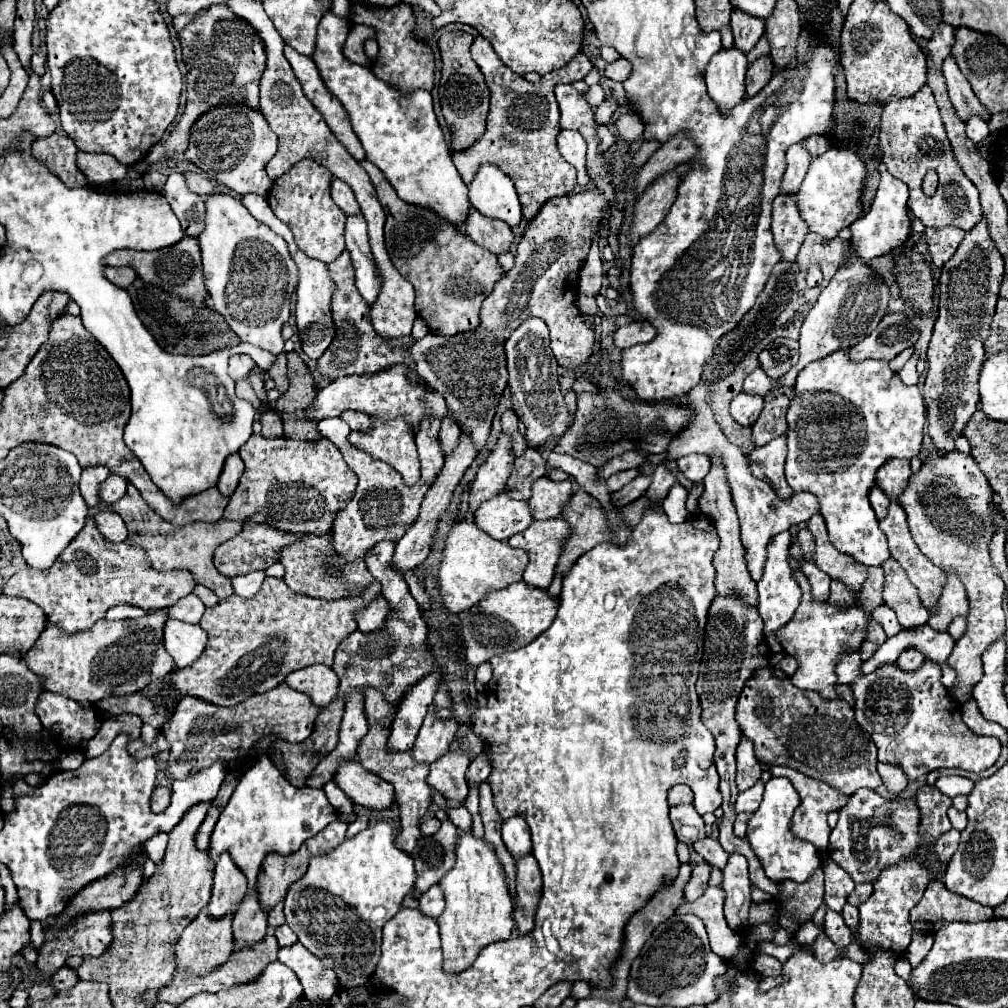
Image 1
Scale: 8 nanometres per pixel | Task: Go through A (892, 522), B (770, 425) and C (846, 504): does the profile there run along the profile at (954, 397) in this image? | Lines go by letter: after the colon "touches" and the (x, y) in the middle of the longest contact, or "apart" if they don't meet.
A: apart
B: apart
C: touches (925, 405)

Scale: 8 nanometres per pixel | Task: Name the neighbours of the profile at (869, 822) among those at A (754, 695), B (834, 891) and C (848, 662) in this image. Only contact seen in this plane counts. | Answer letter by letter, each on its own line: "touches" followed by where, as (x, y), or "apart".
A: touches (862, 788)
B: touches (842, 868)
C: apart

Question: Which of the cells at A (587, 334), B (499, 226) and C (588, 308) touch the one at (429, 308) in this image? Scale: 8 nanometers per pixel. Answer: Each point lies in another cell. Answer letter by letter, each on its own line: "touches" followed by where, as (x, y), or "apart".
A: touches (479, 315)
B: touches (478, 243)
C: apart

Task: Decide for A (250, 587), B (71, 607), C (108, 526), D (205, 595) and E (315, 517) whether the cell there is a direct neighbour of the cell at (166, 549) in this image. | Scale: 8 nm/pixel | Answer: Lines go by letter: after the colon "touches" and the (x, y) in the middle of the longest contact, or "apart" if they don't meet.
A: touches (231, 585)
B: touches (161, 570)
C: touches (124, 522)
D: touches (209, 589)
E: touches (247, 517)

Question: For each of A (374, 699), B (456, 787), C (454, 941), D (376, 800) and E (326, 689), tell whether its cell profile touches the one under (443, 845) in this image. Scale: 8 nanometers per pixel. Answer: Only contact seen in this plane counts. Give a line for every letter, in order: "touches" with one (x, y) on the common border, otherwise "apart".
A: touches (415, 844)
B: apart
C: touches (453, 857)
D: apart
E: apart

